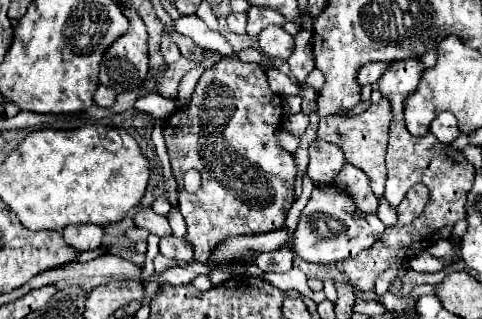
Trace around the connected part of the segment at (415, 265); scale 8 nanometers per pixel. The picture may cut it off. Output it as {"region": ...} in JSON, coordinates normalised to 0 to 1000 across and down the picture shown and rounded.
{"region":[[[873,790],[869,803],[857,803],[853,809],[853,840],[861,846],[861,853],[911,853],[911,846],[919,846],[927,828],[919,828],[919,815],[911,815],[911,809],[898,809],[894,796],[886,796],[886,790]]]}

